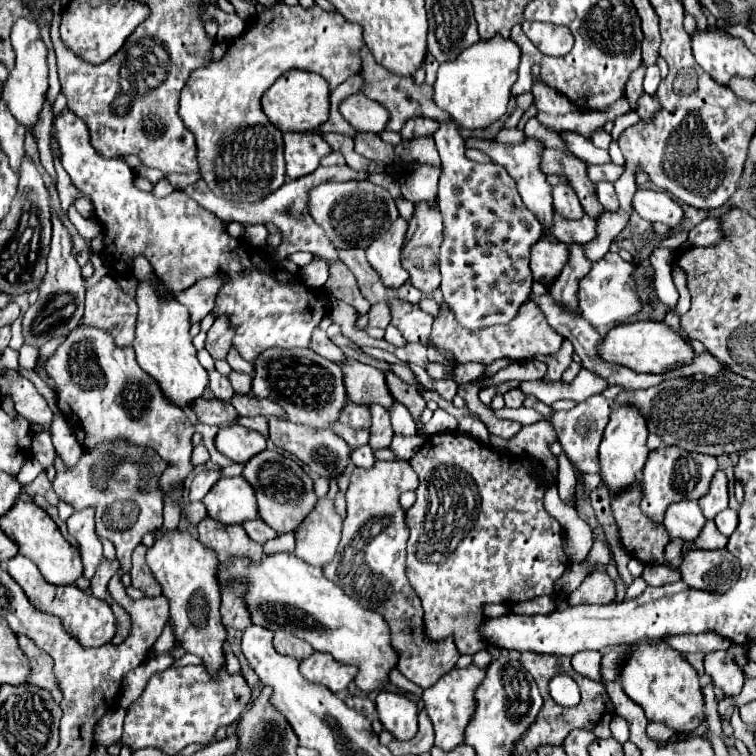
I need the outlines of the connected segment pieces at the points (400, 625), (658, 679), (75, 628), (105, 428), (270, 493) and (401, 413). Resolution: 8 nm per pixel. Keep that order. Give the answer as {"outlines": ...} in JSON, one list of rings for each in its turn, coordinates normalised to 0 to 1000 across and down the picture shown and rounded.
{"outlines":[[[[496,608],[493,619],[470,619],[456,651],[459,685],[454,690],[446,735],[430,746],[427,757],[480,804],[496,807],[509,817],[517,831],[517,852],[528,862],[528,889],[562,913],[602,881],[607,862],[599,844],[581,852],[562,847],[557,794],[536,759],[541,698],[536,693],[536,675],[528,667],[528,656],[536,648],[549,648],[552,640],[552,627],[536,608]]],[[[845,852],[821,884],[824,913],[853,939],[858,955],[880,955],[901,971],[914,968],[933,950],[930,918],[919,884],[880,852]]],[[[22,733],[12,741],[9,746],[9,757],[17,762],[17,767],[30,778],[30,783],[36,786],[36,791],[41,794],[41,799],[54,807],[54,810],[65,810],[67,815],[75,815],[81,820],[81,825],[89,831],[89,836],[102,844],[102,849],[112,857],[112,854],[134,854],[134,852],[144,852],[152,841],[155,833],[155,820],[149,815],[149,807],[142,796],[126,791],[120,783],[110,783],[104,780],[99,772],[94,775],[70,775],[65,772],[52,751],[33,735]]],[[[104,429],[89,450],[73,463],[67,474],[60,476],[60,492],[73,505],[73,521],[75,521],[75,537],[81,548],[89,553],[91,563],[97,566],[104,587],[112,595],[126,593],[134,582],[149,582],[149,579],[168,579],[181,590],[200,590],[208,595],[208,601],[221,611],[221,622],[213,630],[213,646],[221,651],[231,638],[242,638],[247,627],[255,622],[253,614],[253,577],[258,574],[258,561],[253,553],[239,545],[239,540],[224,534],[218,524],[213,524],[213,513],[208,513],[208,505],[197,500],[197,495],[181,481],[176,460],[157,460],[144,444],[144,439],[134,434],[123,434],[118,429]]],[[[348,595],[345,601],[335,603],[324,614],[321,632],[340,651],[340,669],[343,669],[345,688],[351,693],[356,693],[366,706],[390,704],[393,696],[403,688],[403,683],[419,667],[419,656],[417,656],[417,646],[414,646],[411,630],[385,603],[377,603],[377,601],[369,601],[369,598],[358,598],[358,595]]],[[[522,532],[520,540],[515,540],[515,548],[517,548],[522,574],[536,574],[536,577],[549,574],[549,558],[544,558],[544,548],[533,534]]]]}

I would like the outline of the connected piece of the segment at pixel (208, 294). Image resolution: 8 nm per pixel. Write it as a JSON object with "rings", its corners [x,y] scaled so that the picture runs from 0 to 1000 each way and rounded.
{"rings":[[[271,368],[250,378],[245,386],[237,386],[234,397],[250,407],[253,426],[263,426],[282,410],[284,392],[290,384],[292,384],[290,368]]]}

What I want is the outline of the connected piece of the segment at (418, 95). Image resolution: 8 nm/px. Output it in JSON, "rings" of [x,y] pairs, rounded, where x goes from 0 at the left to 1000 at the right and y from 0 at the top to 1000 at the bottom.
{"rings":[[[485,61],[478,66],[478,77],[480,77],[480,101],[483,101],[483,119],[480,119],[480,124],[483,124],[485,130],[491,130],[491,132],[504,135],[504,138],[517,148],[517,159],[515,159],[515,164],[512,164],[512,172],[528,175],[530,167],[533,167],[544,153],[562,153],[562,156],[573,156],[573,159],[578,159],[578,161],[594,159],[594,153],[591,153],[583,143],[578,143],[578,138],[573,135],[573,119],[570,119],[565,111],[552,114],[544,101],[517,98],[515,93],[509,93],[504,85],[496,82],[496,77],[493,77],[493,71],[488,69]]]}

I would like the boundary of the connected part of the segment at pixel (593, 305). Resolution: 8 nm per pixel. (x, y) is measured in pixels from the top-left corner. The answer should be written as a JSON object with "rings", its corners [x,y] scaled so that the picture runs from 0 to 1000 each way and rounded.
{"rings":[[[803,333],[792,347],[784,347],[782,360],[766,370],[766,384],[763,384],[766,410],[771,421],[776,421],[784,431],[798,434],[800,429],[808,429],[816,423],[827,426],[832,418],[843,415],[848,410],[848,399],[840,386],[837,357],[840,357],[840,349],[827,347],[819,336],[811,336],[811,333]]]}

